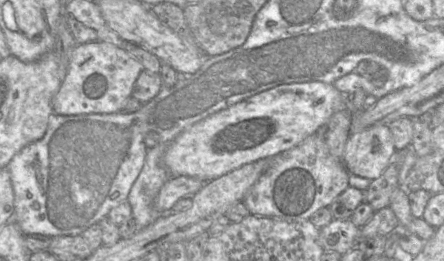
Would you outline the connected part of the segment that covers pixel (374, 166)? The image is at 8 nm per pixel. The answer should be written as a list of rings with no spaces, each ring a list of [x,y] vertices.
[[[376,125],[349,136],[343,163],[348,172],[374,180],[383,173],[395,153],[388,125]]]

